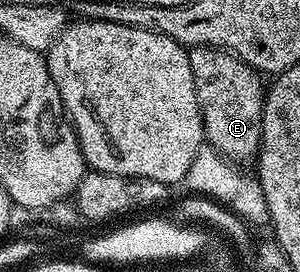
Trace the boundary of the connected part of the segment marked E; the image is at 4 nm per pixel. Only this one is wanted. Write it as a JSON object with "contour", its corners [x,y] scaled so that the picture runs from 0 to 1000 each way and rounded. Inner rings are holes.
{"contour":[[[640,165],[623,199],[677,426],[687,529],[770,596],[847,596],[877,507],[880,287],[800,210],[753,180],[727,180],[720,165]]]}

